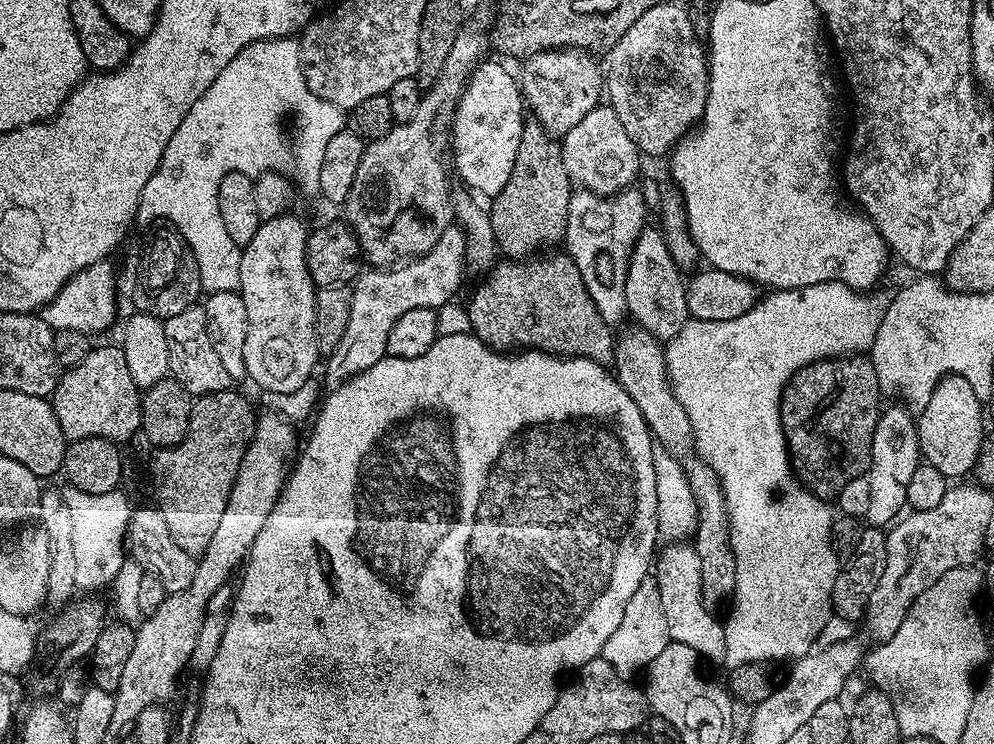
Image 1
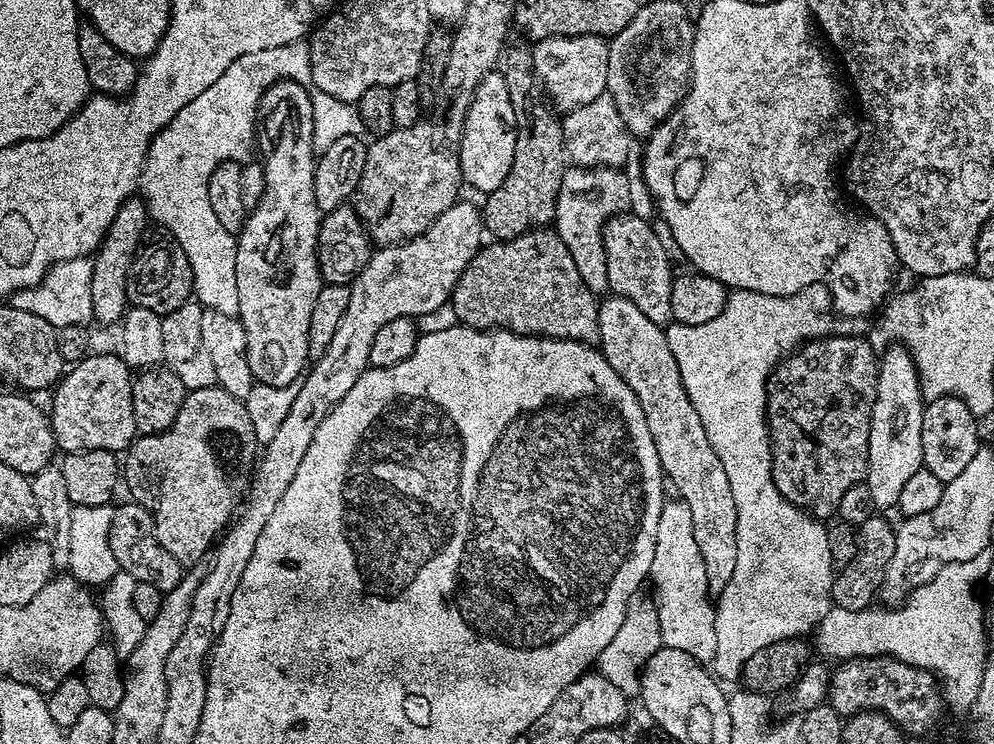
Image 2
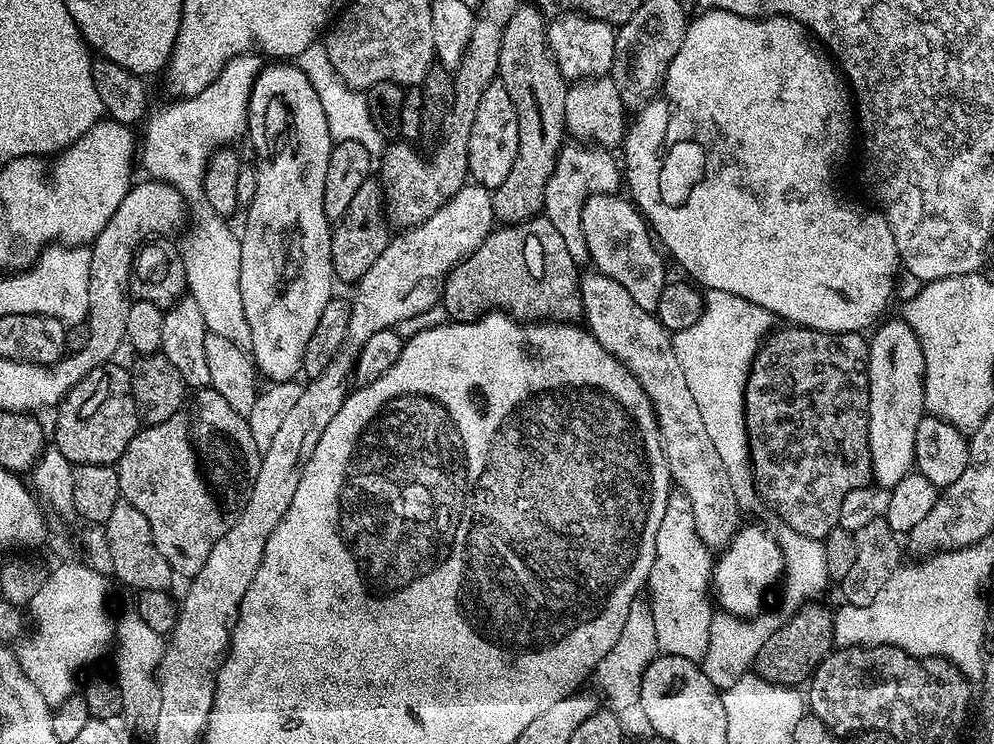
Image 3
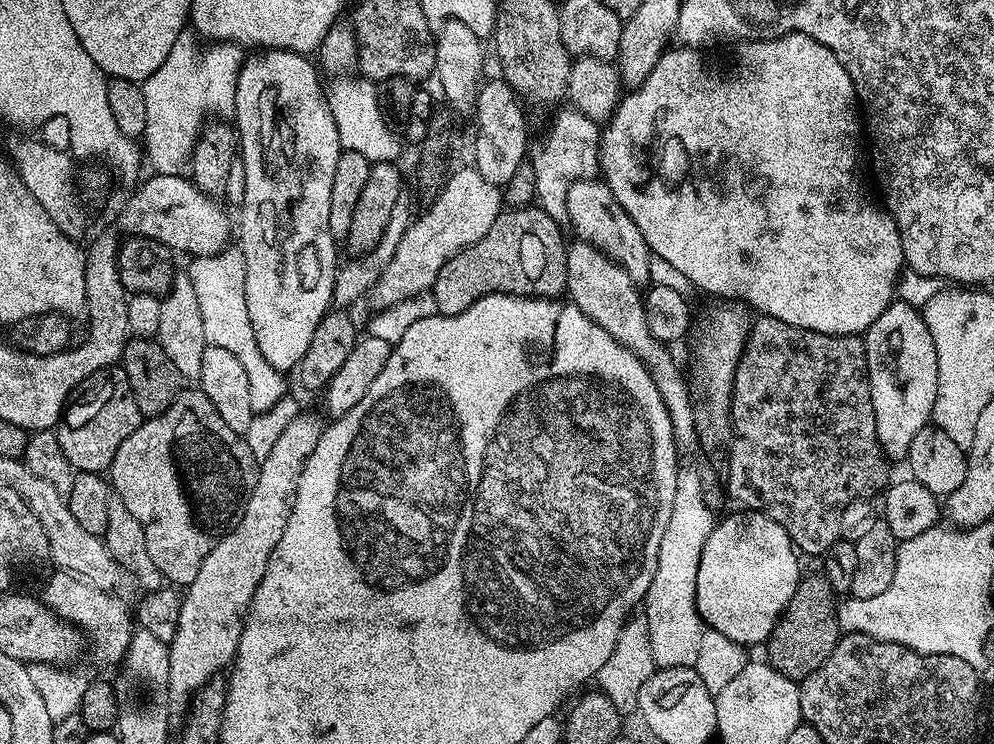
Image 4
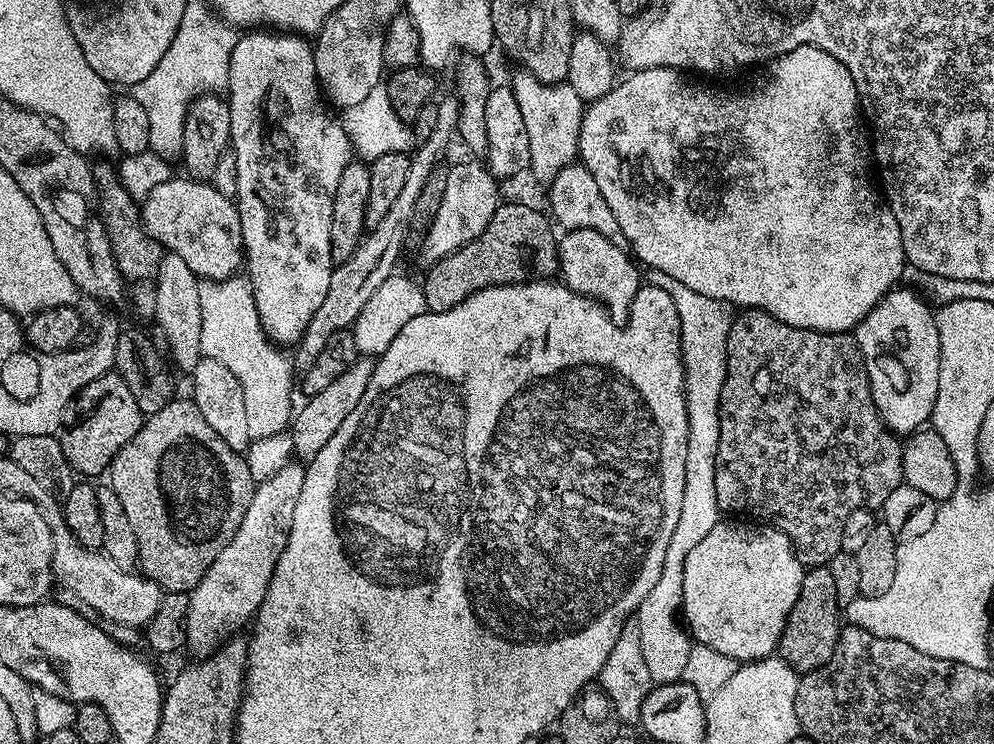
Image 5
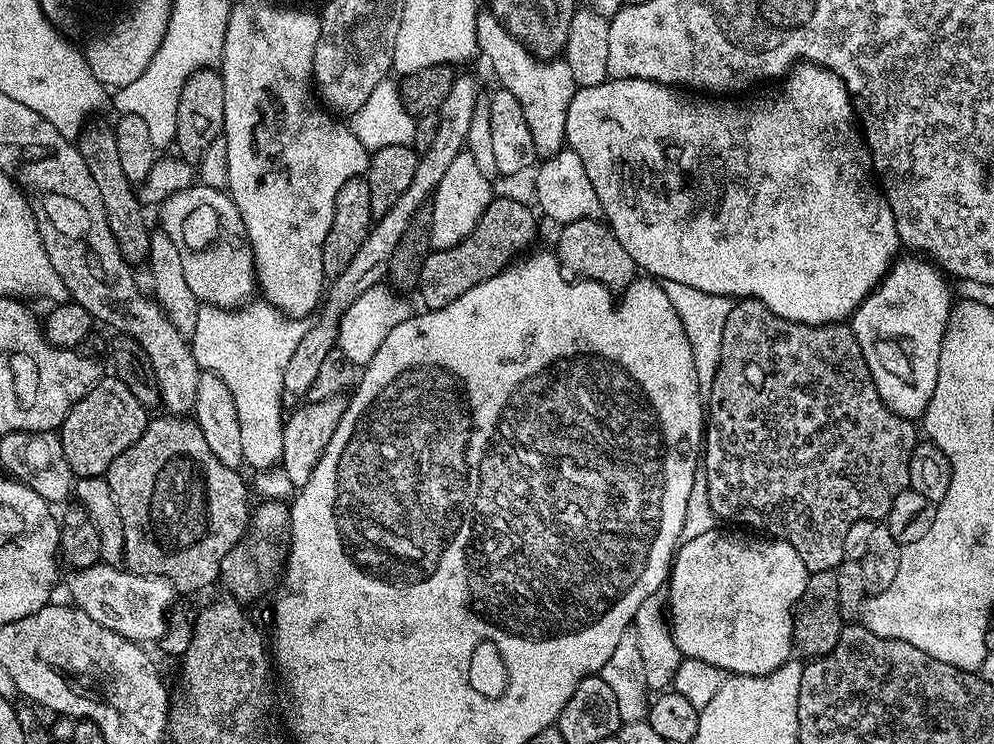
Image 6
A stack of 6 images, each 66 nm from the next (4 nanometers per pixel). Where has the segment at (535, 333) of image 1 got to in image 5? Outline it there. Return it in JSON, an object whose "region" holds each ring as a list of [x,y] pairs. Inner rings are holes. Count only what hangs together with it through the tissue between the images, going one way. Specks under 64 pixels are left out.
{"region":[[[501,203],[478,238],[429,267],[432,269],[422,279],[428,311],[454,310],[454,306],[466,302],[466,298],[476,292],[497,288],[500,284],[522,284],[529,278],[555,277],[560,267],[558,236],[552,233],[549,217],[545,213],[544,216],[528,204]]]}

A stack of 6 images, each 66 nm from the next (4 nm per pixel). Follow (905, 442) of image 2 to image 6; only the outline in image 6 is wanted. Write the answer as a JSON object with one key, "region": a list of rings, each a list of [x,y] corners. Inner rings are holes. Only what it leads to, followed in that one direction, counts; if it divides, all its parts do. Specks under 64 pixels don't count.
{"region":[[[916,254],[897,259],[876,289],[856,307],[850,317],[850,327],[856,335],[858,346],[866,358],[866,366],[874,378],[874,386],[894,414],[915,421],[923,417],[926,406],[938,382],[938,358],[942,354],[942,340],[948,329],[948,316],[952,313],[954,299],[949,277],[927,258]]]}

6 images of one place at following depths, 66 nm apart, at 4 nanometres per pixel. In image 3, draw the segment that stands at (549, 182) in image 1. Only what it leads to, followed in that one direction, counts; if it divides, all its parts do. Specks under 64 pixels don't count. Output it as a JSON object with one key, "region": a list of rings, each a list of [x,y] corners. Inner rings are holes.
{"region":[[[521,3],[520,7],[514,10],[510,22],[506,22],[498,54],[498,82],[506,86],[506,94],[510,94],[510,102],[514,102],[514,110],[518,114],[518,158],[514,158],[514,167],[510,170],[510,174],[506,174],[502,186],[498,186],[492,192],[492,209],[501,225],[517,224],[543,213],[546,182],[550,182],[550,174],[554,174],[556,160],[566,143],[564,115],[570,84],[558,70],[556,59],[548,49],[546,16],[535,3]]]}

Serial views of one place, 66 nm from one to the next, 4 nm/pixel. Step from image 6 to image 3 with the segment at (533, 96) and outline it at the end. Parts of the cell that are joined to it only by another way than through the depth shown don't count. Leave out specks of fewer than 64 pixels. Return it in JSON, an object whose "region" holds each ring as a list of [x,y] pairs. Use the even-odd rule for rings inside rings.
{"region":[[[584,142],[565,143],[556,160],[554,174],[550,174],[550,182],[546,182],[543,215],[554,222],[559,236],[566,241],[570,258],[574,258],[578,266],[584,266],[584,263],[587,265],[590,260],[580,221],[582,206],[591,196],[611,196],[619,193],[622,188],[622,168],[617,157],[615,160],[611,154],[613,153],[607,147],[589,146]]]}

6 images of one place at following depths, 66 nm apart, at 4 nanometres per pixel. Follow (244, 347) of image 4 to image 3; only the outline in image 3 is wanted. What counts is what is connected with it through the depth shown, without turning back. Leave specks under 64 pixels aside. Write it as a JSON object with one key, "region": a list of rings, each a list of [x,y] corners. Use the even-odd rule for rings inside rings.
{"region":[[[204,206],[201,209],[196,216],[192,236],[186,237],[184,244],[182,243],[186,282],[188,283],[187,295],[192,296],[194,302],[198,302],[209,332],[222,334],[222,338],[230,338],[230,342],[244,346],[248,344],[250,338],[250,326],[246,322],[246,314],[242,310],[240,236],[232,233],[224,225],[227,223],[211,208]]]}

